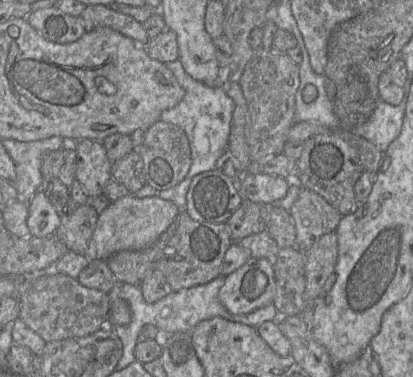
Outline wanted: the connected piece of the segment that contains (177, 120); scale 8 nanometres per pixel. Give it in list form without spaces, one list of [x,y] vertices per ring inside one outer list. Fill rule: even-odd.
[[[179,59],[166,63],[166,66],[185,90],[185,95],[176,106],[163,111],[160,119],[166,123],[177,125],[184,130],[190,142],[192,164],[185,179],[176,186],[165,190],[157,190],[145,183],[134,195],[138,198],[158,196],[173,202],[180,211],[180,209],[185,209],[186,207],[187,192],[193,177],[202,172],[220,167],[220,163],[227,156],[227,146],[235,105],[234,101],[226,94],[224,85],[209,87],[193,79],[185,71]]]

